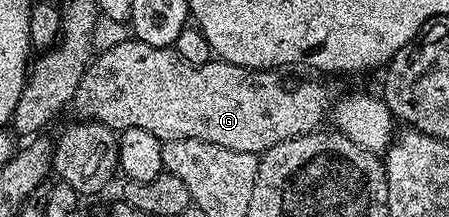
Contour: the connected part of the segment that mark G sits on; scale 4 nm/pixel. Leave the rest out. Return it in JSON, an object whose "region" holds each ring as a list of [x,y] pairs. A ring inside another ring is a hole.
{"region":[[[130,38],[96,53],[83,74],[83,82],[79,82],[72,107],[77,108],[81,115],[78,117],[105,124],[114,130],[147,130],[147,134],[155,134],[155,138],[162,142],[199,138],[203,142],[215,142],[215,146],[227,146],[227,150],[260,154],[271,146],[279,146],[279,142],[318,131],[322,127],[321,119],[327,116],[327,108],[325,112],[325,104],[321,101],[319,81],[301,80],[288,88],[277,75],[273,70],[244,68],[220,58],[210,58],[206,64],[192,64],[172,47],[160,48]]]}

